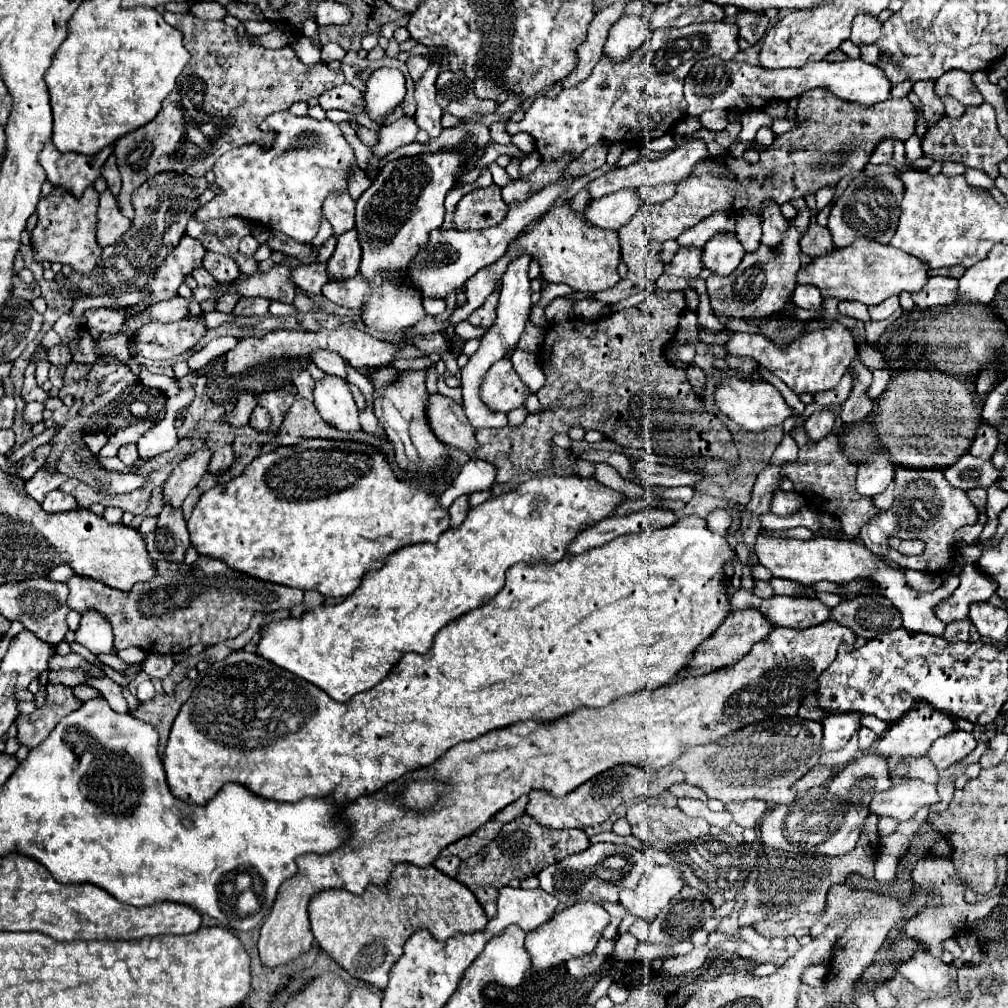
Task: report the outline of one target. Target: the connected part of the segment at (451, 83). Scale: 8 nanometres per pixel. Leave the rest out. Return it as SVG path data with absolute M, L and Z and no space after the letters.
M442 71L436 79L436 101L444 113L458 119L470 119L474 115L488 115L496 111L496 101L474 97L472 81L464 73Z

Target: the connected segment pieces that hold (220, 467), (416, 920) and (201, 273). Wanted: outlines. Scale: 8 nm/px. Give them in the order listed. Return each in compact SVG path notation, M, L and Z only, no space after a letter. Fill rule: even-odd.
M224 445L222 449L216 449L212 453L212 461L208 463L208 473L222 473L224 469L228 469L232 465L234 453L230 445Z
M396 865L384 889L370 885L362 895L328 889L310 901L310 923L318 947L330 955L344 971L366 985L384 989L390 967L400 959L402 945L412 933L428 929L438 941L458 933L482 931L488 917L472 891L456 879L444 875L434 865L412 867Z
M202 267L196 269L196 271L192 273L192 277L196 279L198 285L202 285L202 287L212 287L212 289L216 291L216 279L214 279L206 269L202 269Z

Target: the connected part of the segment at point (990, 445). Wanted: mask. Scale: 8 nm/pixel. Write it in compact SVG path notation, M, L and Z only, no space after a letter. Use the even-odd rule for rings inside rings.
M982 423L978 427L978 433L970 447L970 453L980 459L992 459L996 447L998 447L998 431L994 431L994 427Z

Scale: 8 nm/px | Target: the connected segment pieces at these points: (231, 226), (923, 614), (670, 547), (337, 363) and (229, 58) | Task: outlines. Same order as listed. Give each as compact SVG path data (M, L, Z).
M228 217L228 219L214 219L202 225L196 225L194 219L188 221L186 235L198 239L206 251L216 251L228 257L234 257L238 253L238 243L244 235L248 235L250 221L242 217Z
M758 535L756 539L756 555L762 567L766 567L772 577L788 579L800 585L814 585L818 581L832 581L832 583L850 583L856 579L866 579L872 581L880 587L880 593L888 597L896 609L900 609L902 617L902 627L912 633L930 633L930 635L942 635L944 633L944 623L936 619L934 615L934 605L940 601L948 599L954 589L960 585L958 575L948 575L946 583L942 583L936 591L932 593L920 593L914 591L912 587L906 585L906 577L900 569L890 567L884 563L880 557L872 555L870 549L864 547L862 541L858 539L834 539L834 537L814 537L808 541L798 541L798 539L776 539L776 537L766 537Z
M690 515L690 517L678 519L674 525L666 529L656 529L656 531L638 533L638 535L620 535L602 547L588 549L586 553L572 557L572 559L564 557L562 561L554 565L538 563L538 565L528 567L528 565L518 563L506 573L506 585L500 591L500 595L496 595L492 601L484 603L482 607L466 613L464 617L452 621L440 633L436 633L432 649L428 649L428 653L424 655L406 653L376 687L372 687L366 693L358 693L346 703L334 701L328 693L324 693L316 685L302 681L300 677L292 675L290 671L284 671L282 667L270 663L268 659L256 653L248 653L244 649L234 651L226 659L216 661L214 665L206 669L206 673L196 683L190 699L182 705L172 725L170 739L164 751L164 759L162 759L168 787L176 799L194 803L194 805L206 805L216 795L216 791L220 791L224 783L240 783L262 799L296 803L304 797L332 797L336 807L342 809L348 803L356 801L358 797L370 795L386 787L388 783L394 783L408 771L416 771L420 767L432 765L450 747L462 741L472 741L488 731L510 727L526 719L554 721L556 717L564 717L576 711L578 707L604 707L616 697L624 697L640 689L648 689L648 687L656 689L660 685L666 685L676 677L680 669L688 665L688 661L694 655L694 649L704 639L708 639L730 613L730 597L726 593L726 577L724 577L726 561L732 561L732 551L728 547L726 537L712 533L706 527L706 521L702 517Z
M318 351L318 353L314 353L312 363L314 363L318 369L322 369L324 373L328 373L328 375L336 375L336 377L342 377L342 379L346 379L346 375L348 375L344 359L338 357L338 355L332 353L332 351Z
M164 13L164 19L168 25L176 27L184 37L184 47L192 55L180 77L176 79L176 89L162 101L162 109L156 115L154 121L146 123L144 127L124 135L114 145L114 155L118 163L118 171L122 175L122 191L118 195L120 211L132 219L134 211L130 205L130 195L150 177L174 171L174 173L186 173L192 177L202 177L206 171L210 171L220 155L234 147L242 147L246 143L252 143L260 137L258 125L268 115L276 111L286 111L296 101L308 101L312 97L320 97L320 93L334 89L344 83L344 73L340 69L332 71L326 67L326 63L316 63L306 67L296 53L290 47L270 49L250 45L248 35L242 39L236 37L236 29L228 27L224 21L202 21L192 17L190 13Z

